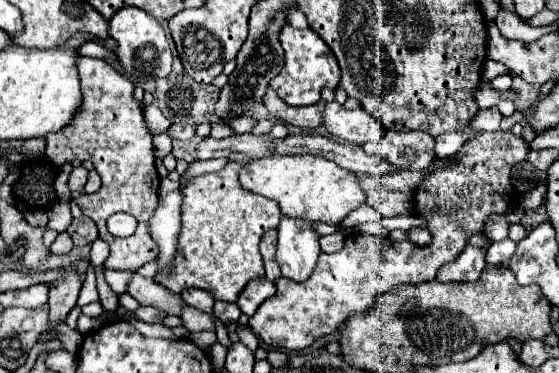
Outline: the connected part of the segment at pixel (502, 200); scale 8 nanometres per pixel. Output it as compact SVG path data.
M504 130L480 132L478 138L466 142L462 150L454 156L458 158L458 164L424 176L424 180L420 182L414 194L414 212L428 220L428 230L432 232L430 246L416 246L414 242L408 242L408 240L392 242L388 238L380 238L372 234L352 234L346 238L344 248L340 252L334 252L334 254L322 252L318 256L318 264L306 282L294 284L288 278L276 280L276 294L258 306L256 314L248 322L248 328L268 346L286 348L286 350L304 350L316 338L332 334L352 314L368 310L374 304L376 296L382 292L388 292L392 286L422 284L422 282L434 280L438 268L446 262L456 260L456 256L464 250L466 240L472 234L482 234L482 226L490 214L504 214L508 206L514 202L516 194L510 184L510 170L512 166L522 162L528 152L530 152L530 146L528 142L524 142L522 136L516 136Z

